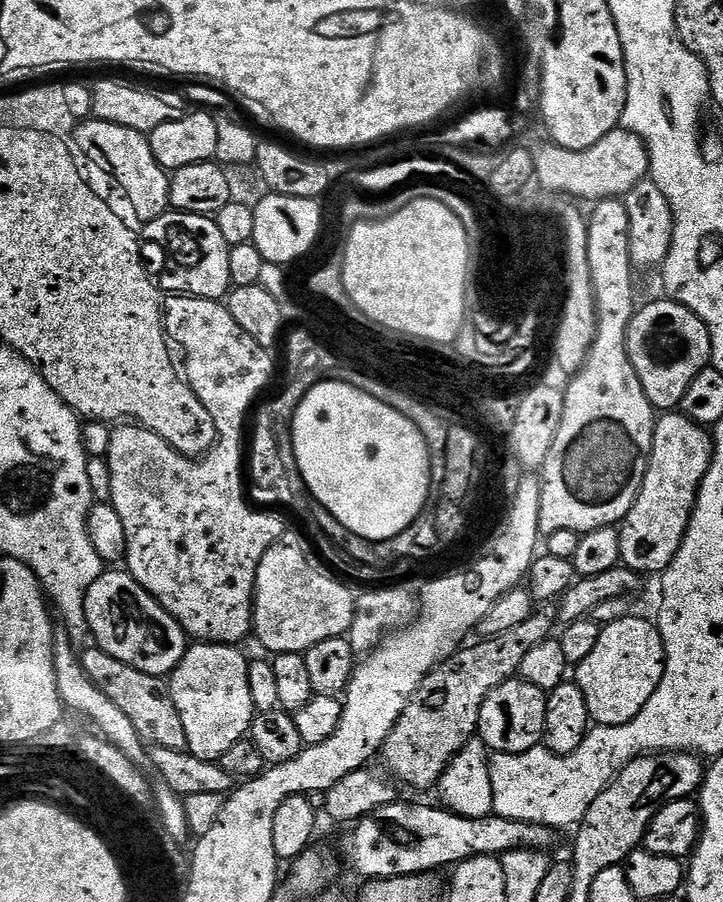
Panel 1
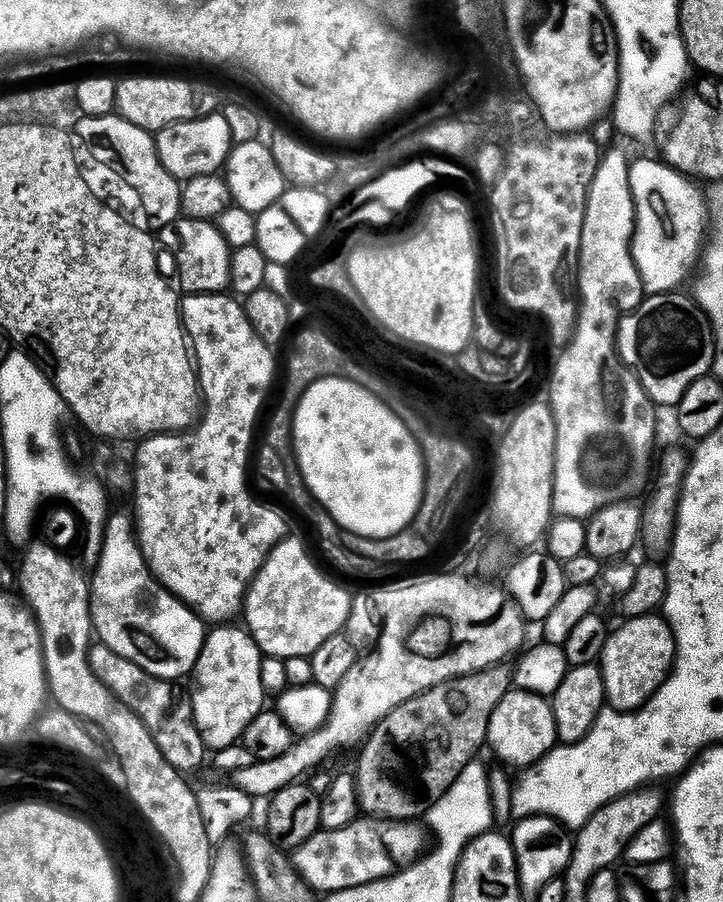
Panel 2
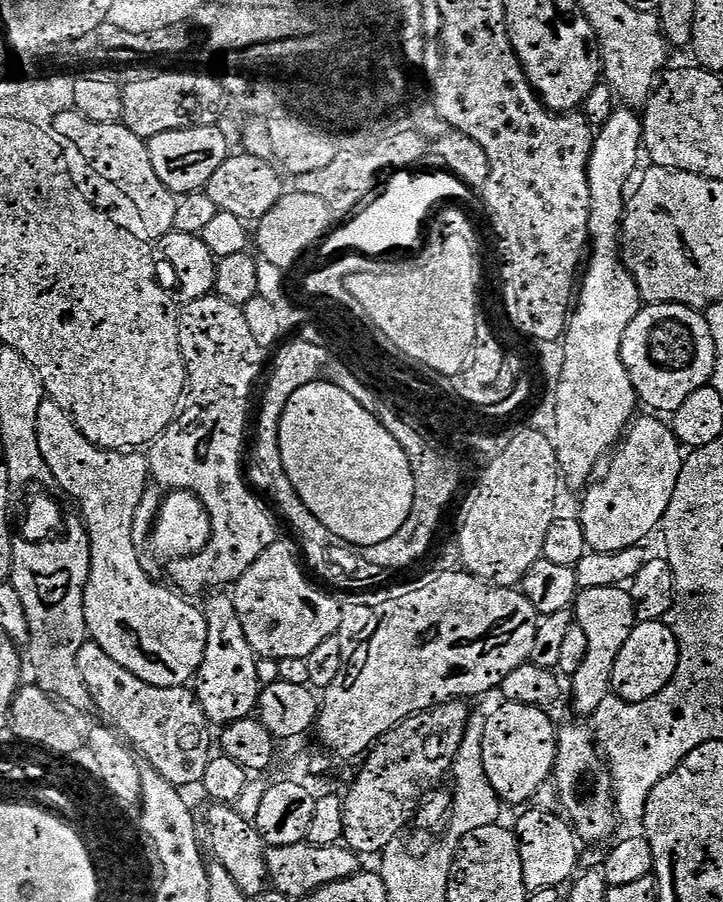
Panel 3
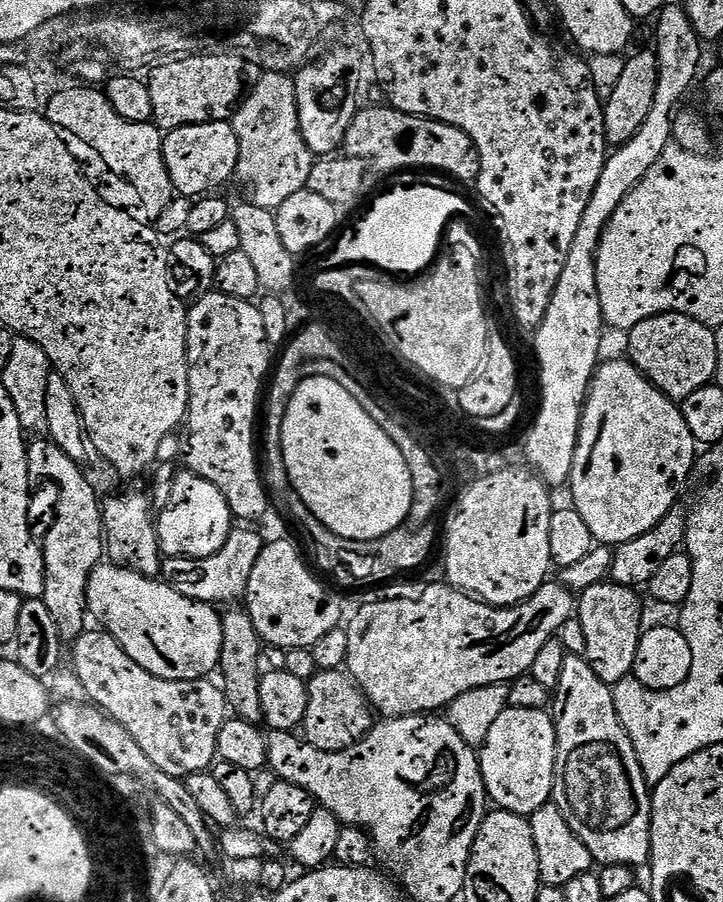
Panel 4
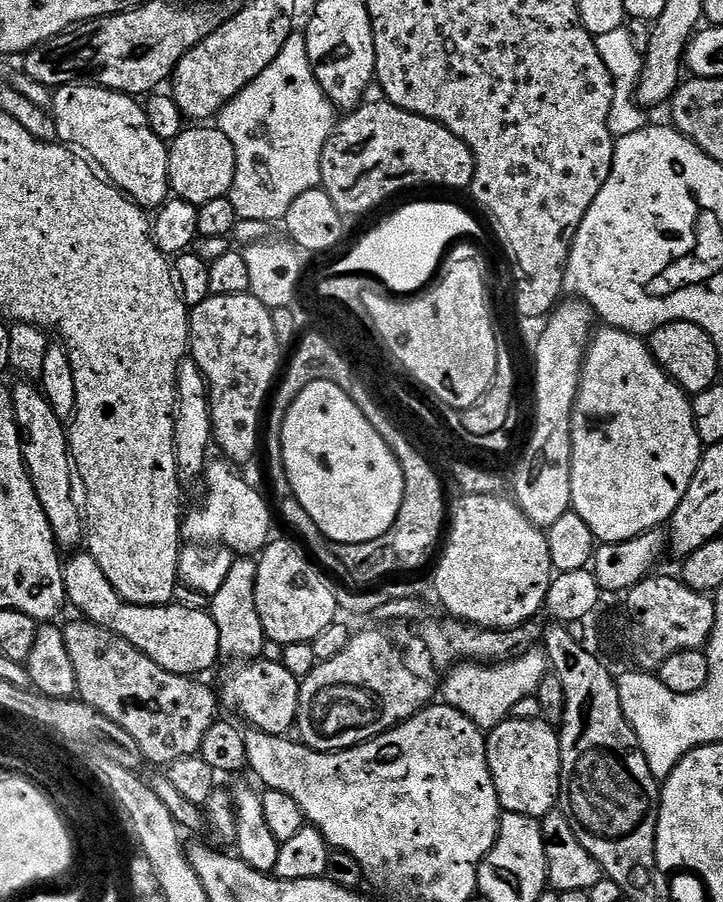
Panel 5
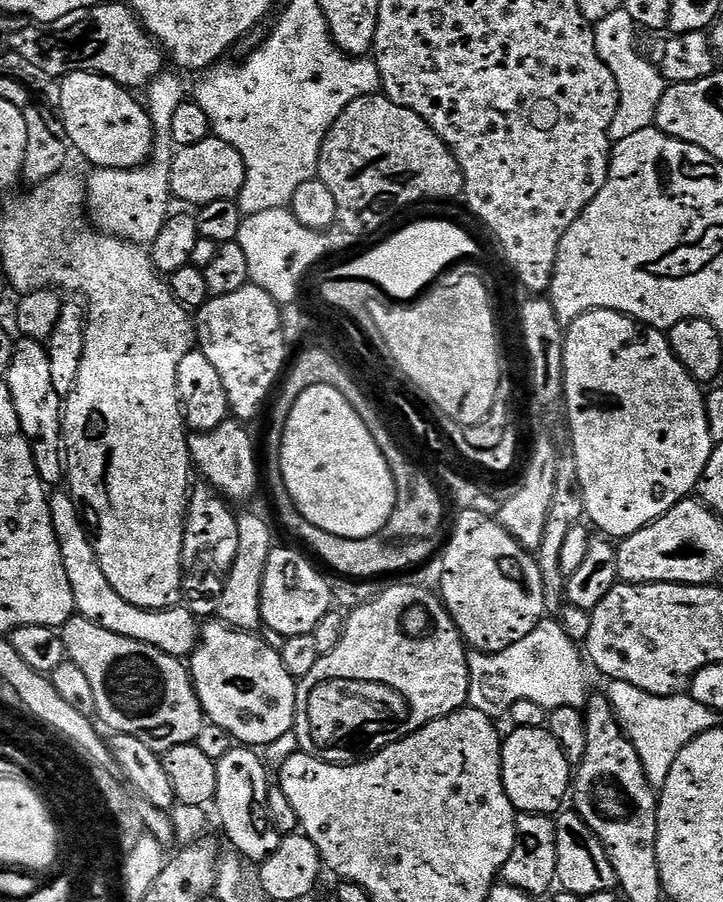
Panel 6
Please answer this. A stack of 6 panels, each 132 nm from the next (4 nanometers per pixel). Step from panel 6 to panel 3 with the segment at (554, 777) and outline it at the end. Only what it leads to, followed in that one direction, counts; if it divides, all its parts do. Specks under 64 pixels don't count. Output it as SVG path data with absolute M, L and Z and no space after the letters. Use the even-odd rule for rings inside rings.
M504 702L496 713L488 716L484 727L482 738L482 760L484 762L484 773L490 778L490 784L500 795L501 801L507 804L524 804L532 800L540 792L544 783L551 781L556 767L556 737L558 735L557 725L552 725L549 714L543 707Z

